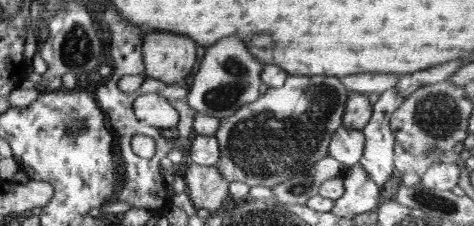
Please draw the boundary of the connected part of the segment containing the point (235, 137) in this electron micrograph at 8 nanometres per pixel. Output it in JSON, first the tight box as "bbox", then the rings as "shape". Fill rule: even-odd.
{"bbox":[215,75,348,188],"shape":[[[288,75],[284,86],[278,89],[269,87],[257,101],[220,120],[215,133],[220,157],[215,166],[227,182],[242,181],[250,187],[260,185],[271,188],[294,177],[298,170],[307,169],[327,156],[331,135],[341,126],[348,95],[348,90],[336,76]]]}

